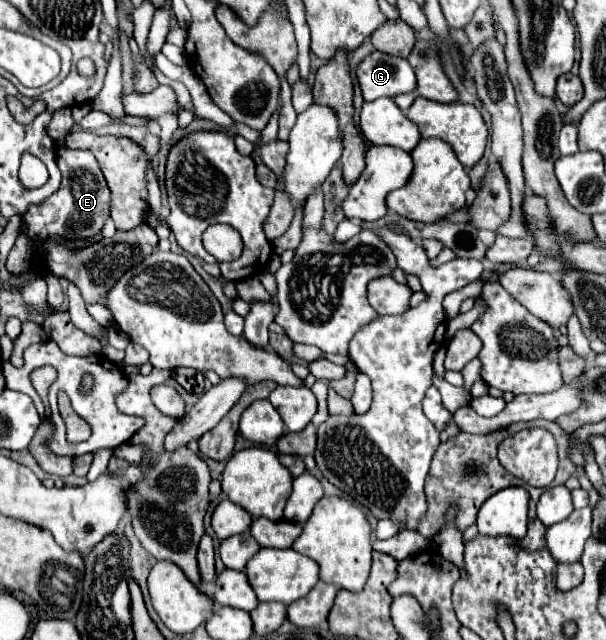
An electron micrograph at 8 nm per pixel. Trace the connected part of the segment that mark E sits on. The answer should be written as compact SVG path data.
M60 147L56 153L56 163L62 173L60 189L40 205L30 205L30 211L22 215L22 227L26 229L26 235L30 239L60 237L64 241L90 239L98 235L106 219L110 217L110 199L112 199L98 161L90 151L80 149L74 151L68 147Z

